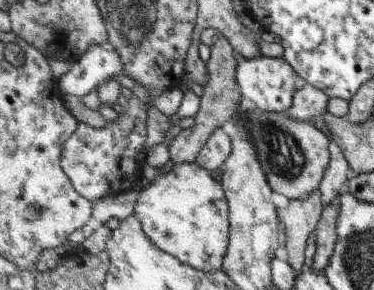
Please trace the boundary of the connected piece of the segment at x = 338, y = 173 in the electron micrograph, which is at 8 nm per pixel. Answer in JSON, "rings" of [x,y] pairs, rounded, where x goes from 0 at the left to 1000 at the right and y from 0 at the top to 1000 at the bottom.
{"rings":[[[885,486],[882,514],[888,566],[856,638],[858,672],[866,683],[866,721],[896,693],[896,679],[906,679],[906,666],[925,655],[944,593],[912,503],[901,490]]]}

